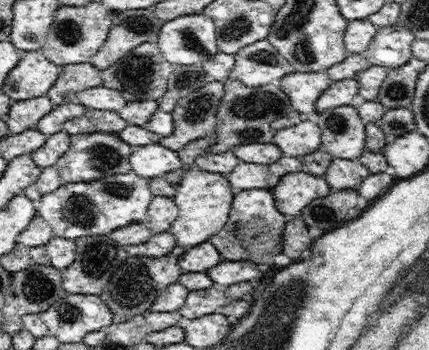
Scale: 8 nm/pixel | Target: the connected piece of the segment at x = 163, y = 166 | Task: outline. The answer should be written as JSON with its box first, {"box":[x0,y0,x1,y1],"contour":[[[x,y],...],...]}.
{"box":[130,143,181,177],"contour":[[[149,143],[130,154],[131,169],[140,177],[156,177],[181,167],[178,152],[159,143]]]}

